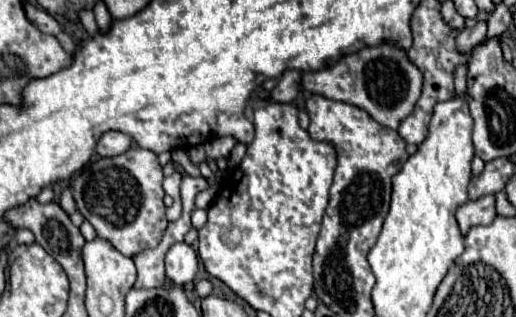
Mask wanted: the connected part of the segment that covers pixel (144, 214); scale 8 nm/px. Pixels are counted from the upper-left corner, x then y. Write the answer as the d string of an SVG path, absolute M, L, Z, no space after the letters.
M129 148L125 154L99 158L83 168L73 180L73 198L85 220L91 222L97 236L111 242L123 256L135 256L145 248L155 248L169 224L163 204L163 168L157 154L147 148Z

